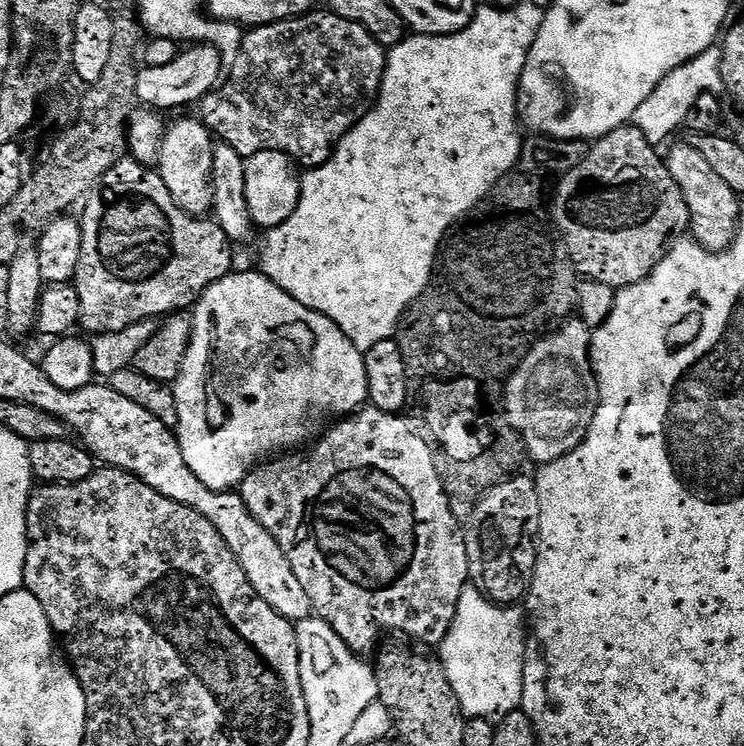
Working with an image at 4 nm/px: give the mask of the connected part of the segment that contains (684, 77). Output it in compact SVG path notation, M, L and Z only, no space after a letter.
M713 46L705 50L698 58L684 63L678 70L674 70L657 86L654 94L650 96L635 111L632 116L633 127L642 130L647 140L653 146L661 146L680 126L687 123L698 98L704 92L719 95L724 89L724 80L721 77L721 54L723 49Z

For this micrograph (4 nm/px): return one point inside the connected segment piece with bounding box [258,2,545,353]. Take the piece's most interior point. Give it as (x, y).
(362, 245)

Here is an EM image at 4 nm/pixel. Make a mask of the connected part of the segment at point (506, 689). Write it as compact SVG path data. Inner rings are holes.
M469 586L458 598L458 610L442 645L442 663L450 686L460 703L460 710L468 718L503 718L517 711L524 703L524 664L528 661L530 640L526 635L526 616L516 606L492 603L479 588Z

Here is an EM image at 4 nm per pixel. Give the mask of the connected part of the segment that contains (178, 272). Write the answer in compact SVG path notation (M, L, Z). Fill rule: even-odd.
M123 158L101 178L99 187L88 196L83 208L84 216L82 215L80 226L82 230L82 262L78 264L74 287L80 303L79 327L81 329L84 327L86 331L92 332L91 334L96 336L114 334L143 320L156 320L174 312L191 309L201 294L210 286L214 286L214 282L218 282L223 276L233 271L232 249L234 249L234 243L231 238L227 236L226 232L222 230L222 226L215 219L191 216L186 210L182 210L178 206L178 202L174 202L174 198L170 198L170 190L166 190L166 182L162 182L159 171L155 167L139 164L137 160L131 158Z

